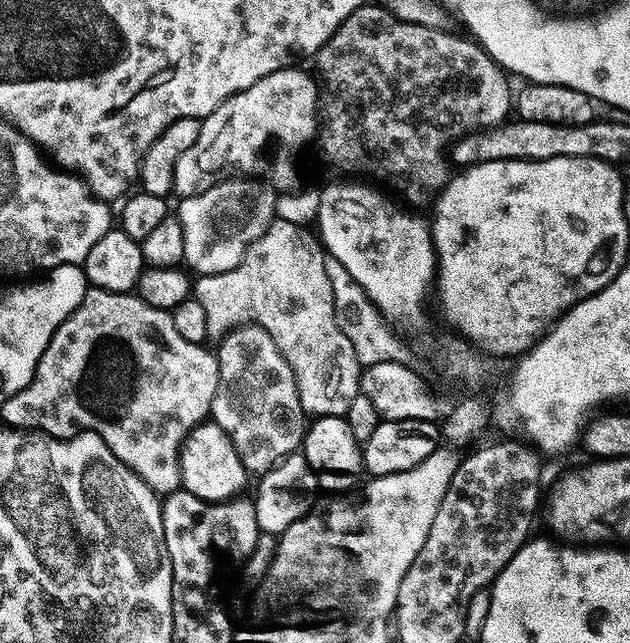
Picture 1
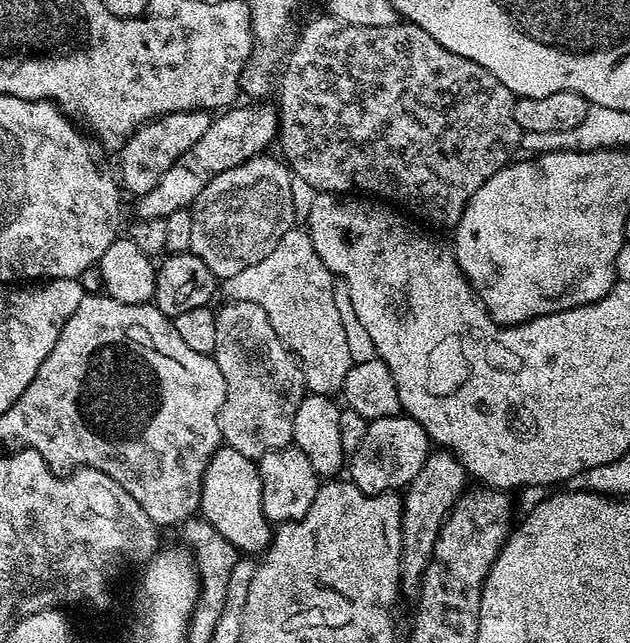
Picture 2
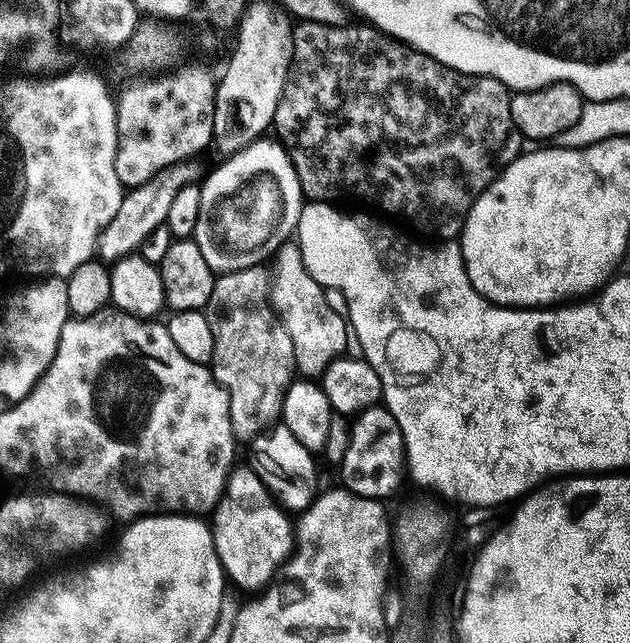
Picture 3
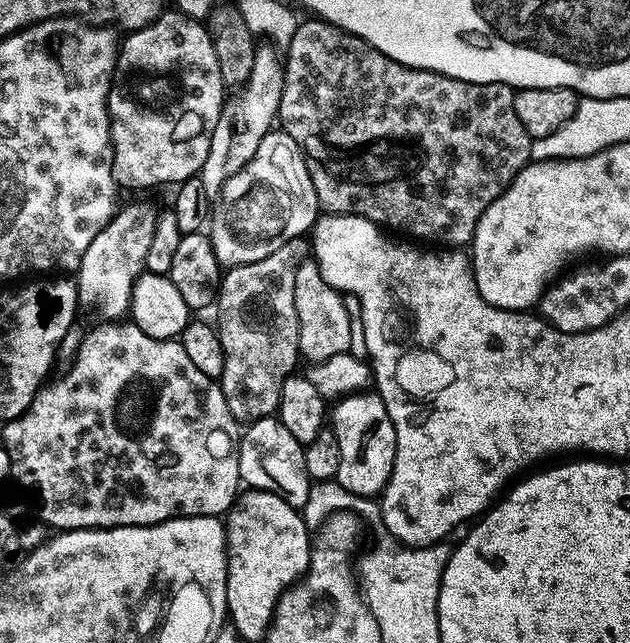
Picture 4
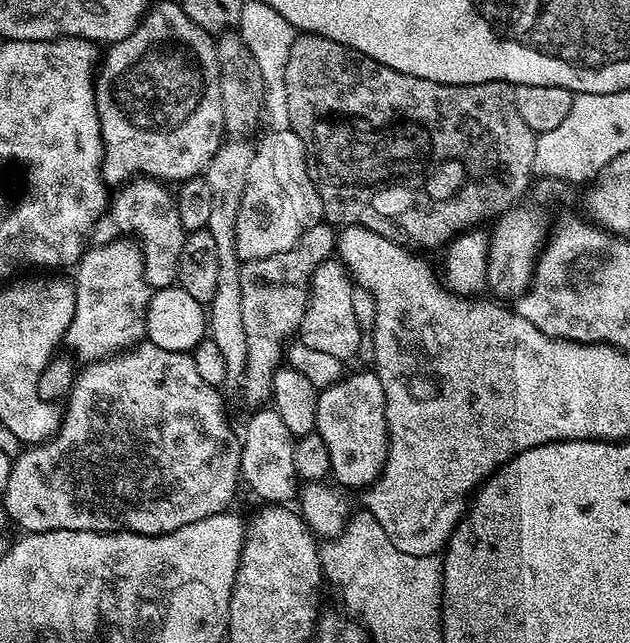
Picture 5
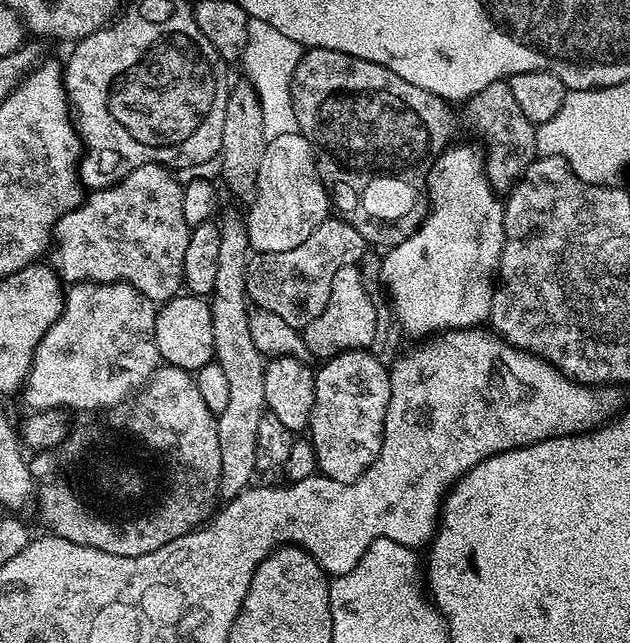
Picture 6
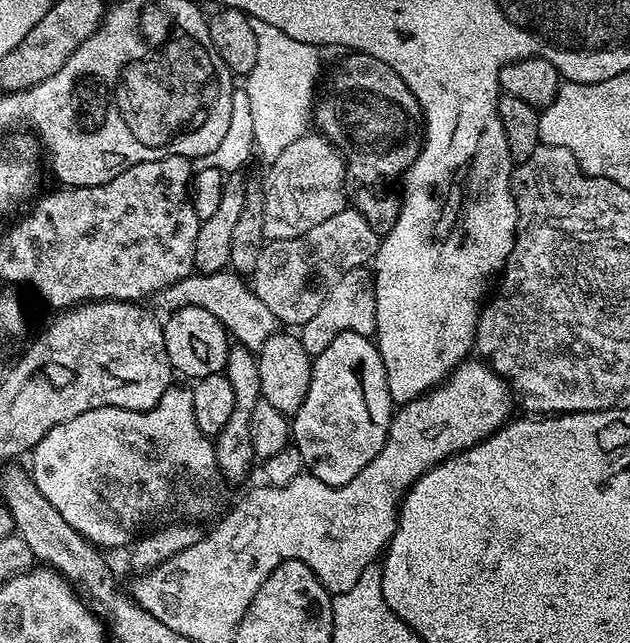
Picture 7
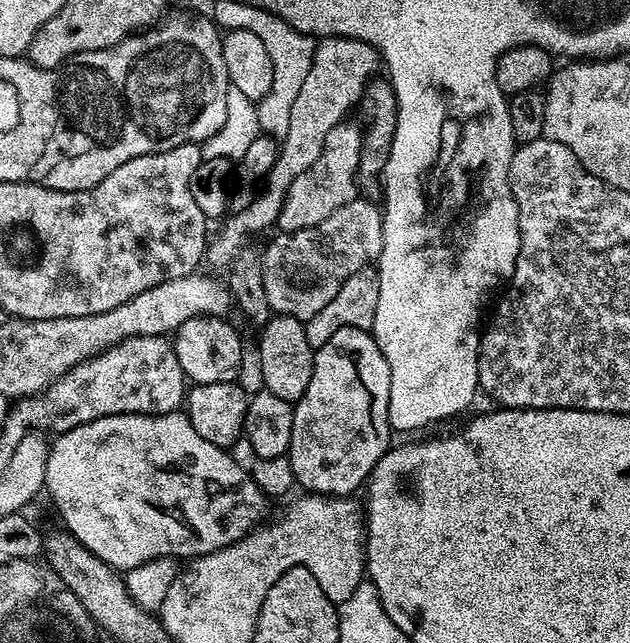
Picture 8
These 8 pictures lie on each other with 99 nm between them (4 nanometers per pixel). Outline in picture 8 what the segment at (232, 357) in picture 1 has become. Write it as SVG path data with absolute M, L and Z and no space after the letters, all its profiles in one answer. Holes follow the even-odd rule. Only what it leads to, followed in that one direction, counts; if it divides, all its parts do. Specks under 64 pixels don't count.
M368 198L351 200L346 206L334 210L330 218L318 226L285 232L262 252L262 282L266 282L266 299L273 313L293 316L302 321L314 318L350 274L379 261L382 242L386 239L384 213L379 203Z

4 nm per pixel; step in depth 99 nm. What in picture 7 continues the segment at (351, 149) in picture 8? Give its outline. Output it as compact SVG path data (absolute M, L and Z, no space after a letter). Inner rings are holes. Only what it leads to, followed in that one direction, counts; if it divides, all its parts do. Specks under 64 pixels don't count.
M305 134L302 138L298 138L298 142L286 146L286 150L282 150L282 154L278 154L278 158L274 158L274 162L267 165L266 171L268 171L268 184L266 180L263 185L266 198L264 234L268 240L298 238L302 234L306 234L306 230L314 230L314 226L326 222L326 218L334 218L334 214L338 214L346 207L344 160L336 147L324 136Z

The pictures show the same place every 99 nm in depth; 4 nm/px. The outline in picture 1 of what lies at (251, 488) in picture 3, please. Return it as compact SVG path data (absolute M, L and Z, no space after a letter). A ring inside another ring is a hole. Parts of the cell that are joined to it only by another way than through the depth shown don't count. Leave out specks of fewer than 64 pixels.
M211 422L199 424L184 440L180 448L180 483L183 491L203 500L225 502L239 497L247 480L250 480L250 474L242 466L242 458L238 458L238 450L234 450L234 442L230 442L222 426Z

